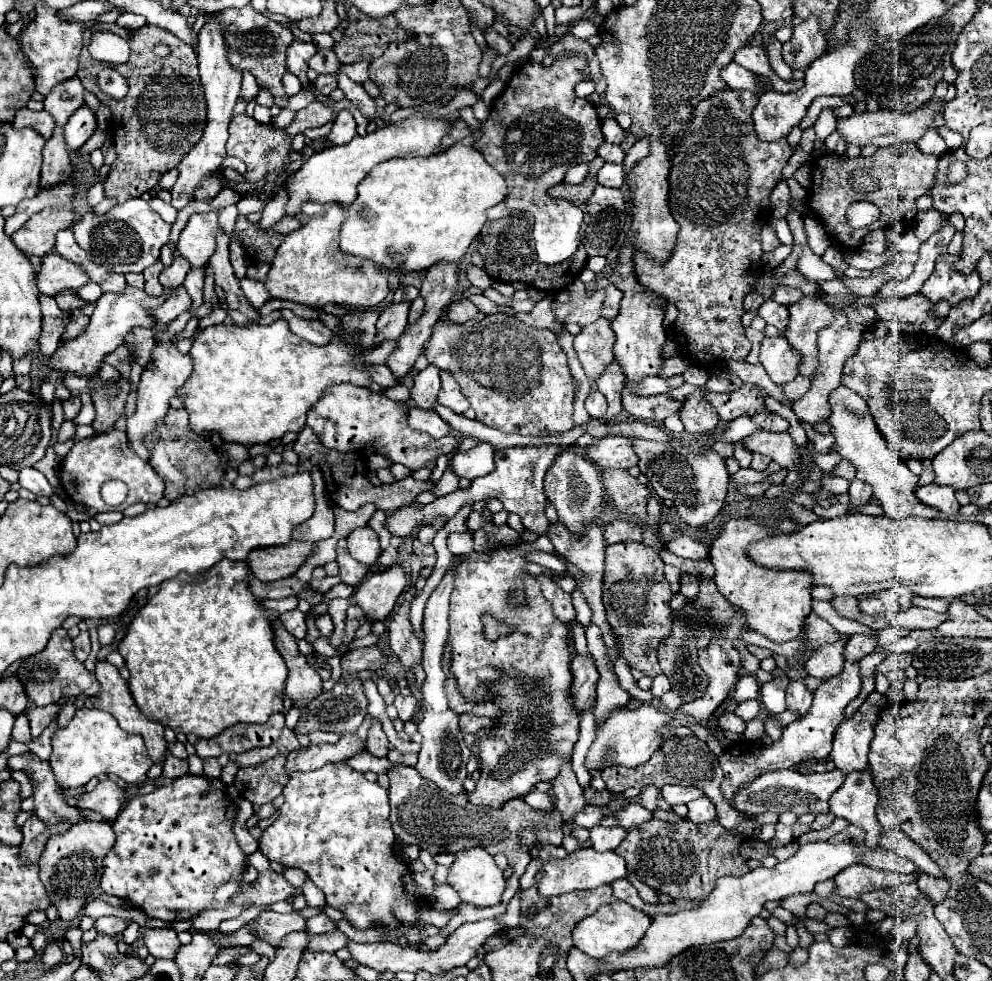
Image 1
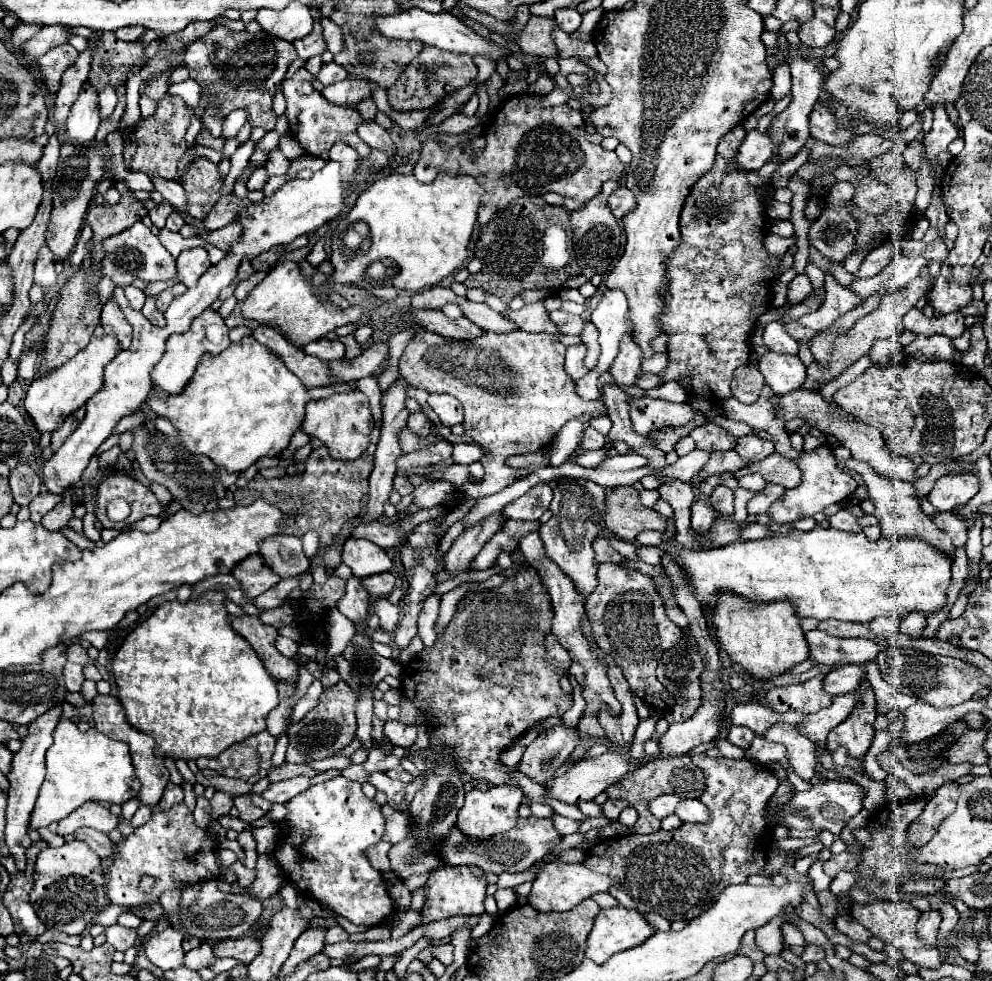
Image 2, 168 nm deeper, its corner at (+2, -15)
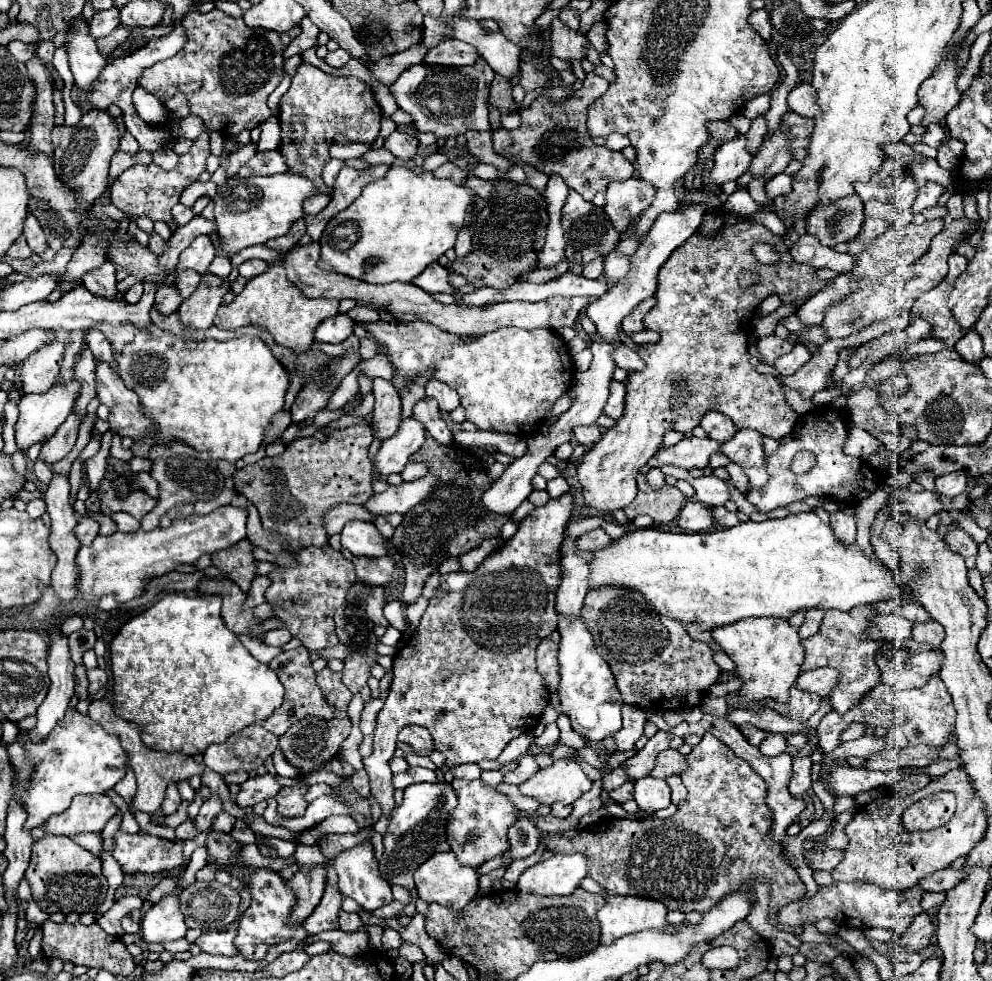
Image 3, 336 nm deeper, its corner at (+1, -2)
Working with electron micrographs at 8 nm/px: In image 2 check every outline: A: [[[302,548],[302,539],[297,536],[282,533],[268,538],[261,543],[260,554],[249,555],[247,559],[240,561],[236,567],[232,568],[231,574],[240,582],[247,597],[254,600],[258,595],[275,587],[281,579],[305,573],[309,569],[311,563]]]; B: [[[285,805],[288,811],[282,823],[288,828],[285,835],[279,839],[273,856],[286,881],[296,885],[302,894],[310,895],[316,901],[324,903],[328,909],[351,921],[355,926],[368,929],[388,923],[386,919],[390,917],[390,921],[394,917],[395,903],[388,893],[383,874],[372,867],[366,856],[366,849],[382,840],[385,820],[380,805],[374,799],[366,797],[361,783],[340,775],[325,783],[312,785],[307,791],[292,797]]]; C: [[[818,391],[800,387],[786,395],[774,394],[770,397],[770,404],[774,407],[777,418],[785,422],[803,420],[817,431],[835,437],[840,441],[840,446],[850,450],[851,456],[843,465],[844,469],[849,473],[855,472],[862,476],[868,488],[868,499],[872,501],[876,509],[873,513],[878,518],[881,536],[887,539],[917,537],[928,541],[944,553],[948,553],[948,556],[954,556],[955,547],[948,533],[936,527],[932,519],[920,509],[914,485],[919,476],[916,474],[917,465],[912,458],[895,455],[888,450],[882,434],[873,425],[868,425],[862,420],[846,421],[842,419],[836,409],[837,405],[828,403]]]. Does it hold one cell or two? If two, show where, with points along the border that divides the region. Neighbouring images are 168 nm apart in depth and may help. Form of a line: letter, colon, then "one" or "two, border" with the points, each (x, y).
A: two, border (260, 553), (271, 566), (282, 578)
B: one
C: two, border (851, 456), (864, 460), (877, 472), (894, 480), (913, 482)

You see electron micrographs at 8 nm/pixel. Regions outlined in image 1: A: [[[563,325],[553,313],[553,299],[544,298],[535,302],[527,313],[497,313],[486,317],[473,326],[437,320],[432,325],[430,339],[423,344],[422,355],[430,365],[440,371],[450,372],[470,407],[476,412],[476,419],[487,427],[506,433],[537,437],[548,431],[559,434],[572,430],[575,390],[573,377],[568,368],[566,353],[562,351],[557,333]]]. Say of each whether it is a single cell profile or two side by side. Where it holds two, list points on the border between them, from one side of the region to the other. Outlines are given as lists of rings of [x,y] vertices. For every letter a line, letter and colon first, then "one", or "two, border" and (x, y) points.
A: two, border (512, 314), (514, 318), (525, 323), (551, 329), (556, 333)

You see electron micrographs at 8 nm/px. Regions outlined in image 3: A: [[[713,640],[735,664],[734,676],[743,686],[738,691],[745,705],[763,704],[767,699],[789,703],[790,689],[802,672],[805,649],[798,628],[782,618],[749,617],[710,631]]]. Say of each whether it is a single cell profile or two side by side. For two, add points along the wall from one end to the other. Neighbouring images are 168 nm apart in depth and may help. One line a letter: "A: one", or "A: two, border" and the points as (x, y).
A: one

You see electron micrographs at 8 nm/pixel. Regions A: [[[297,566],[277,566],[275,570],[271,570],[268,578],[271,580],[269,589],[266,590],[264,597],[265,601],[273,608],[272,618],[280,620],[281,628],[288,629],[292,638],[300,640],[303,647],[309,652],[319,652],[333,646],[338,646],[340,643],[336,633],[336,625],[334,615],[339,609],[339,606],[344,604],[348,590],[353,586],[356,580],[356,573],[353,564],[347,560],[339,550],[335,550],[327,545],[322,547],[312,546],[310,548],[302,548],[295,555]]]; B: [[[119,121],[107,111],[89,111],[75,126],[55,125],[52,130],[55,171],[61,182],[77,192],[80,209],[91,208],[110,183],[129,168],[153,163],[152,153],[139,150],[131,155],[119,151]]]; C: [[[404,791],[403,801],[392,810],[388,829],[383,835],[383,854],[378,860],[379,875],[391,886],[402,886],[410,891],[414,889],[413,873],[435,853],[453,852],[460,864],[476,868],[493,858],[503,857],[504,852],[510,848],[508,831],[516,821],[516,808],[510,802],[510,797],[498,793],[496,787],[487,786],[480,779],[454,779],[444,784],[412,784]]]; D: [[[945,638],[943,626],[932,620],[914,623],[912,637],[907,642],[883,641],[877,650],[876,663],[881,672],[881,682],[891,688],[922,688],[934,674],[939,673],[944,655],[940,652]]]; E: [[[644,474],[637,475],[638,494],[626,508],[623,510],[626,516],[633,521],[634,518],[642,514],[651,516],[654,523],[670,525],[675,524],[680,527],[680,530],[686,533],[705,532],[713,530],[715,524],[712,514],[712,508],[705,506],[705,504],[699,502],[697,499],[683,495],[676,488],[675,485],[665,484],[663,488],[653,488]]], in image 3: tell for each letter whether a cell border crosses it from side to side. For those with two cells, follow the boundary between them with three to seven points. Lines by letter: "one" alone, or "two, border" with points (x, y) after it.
A: one
B: two, border (118, 150), (110, 160), (108, 176), (111, 181)
C: two, border (450, 783), (456, 797), (456, 805), (447, 815), (445, 824), (445, 841), (450, 850)
D: two, border (912, 636), (915, 640), (928, 644), (934, 650), (939, 651)
E: two, border (688, 497), (678, 511), (674, 522)

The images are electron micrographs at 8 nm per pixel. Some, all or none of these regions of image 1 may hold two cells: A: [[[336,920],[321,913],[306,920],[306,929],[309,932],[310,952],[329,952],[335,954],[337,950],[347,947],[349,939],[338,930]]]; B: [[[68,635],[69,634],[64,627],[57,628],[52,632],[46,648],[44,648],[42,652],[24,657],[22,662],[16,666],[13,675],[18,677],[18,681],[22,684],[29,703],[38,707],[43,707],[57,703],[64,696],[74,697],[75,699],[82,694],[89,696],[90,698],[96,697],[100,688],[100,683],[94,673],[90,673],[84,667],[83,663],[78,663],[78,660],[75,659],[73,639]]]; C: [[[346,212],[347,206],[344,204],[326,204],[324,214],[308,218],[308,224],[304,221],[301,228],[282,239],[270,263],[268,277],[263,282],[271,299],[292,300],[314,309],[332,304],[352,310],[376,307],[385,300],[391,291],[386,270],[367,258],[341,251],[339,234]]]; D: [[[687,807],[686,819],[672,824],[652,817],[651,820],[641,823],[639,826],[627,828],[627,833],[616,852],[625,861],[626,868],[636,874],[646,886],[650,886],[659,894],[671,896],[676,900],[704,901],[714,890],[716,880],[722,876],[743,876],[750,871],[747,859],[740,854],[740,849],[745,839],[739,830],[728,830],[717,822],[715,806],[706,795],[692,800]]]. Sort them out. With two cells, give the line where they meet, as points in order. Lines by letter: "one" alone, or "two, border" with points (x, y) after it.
A: two, border (336, 928), (324, 933), (309, 935)
B: one
C: one
D: two, border (715, 818), (704, 823), (696, 823), (686, 819)

